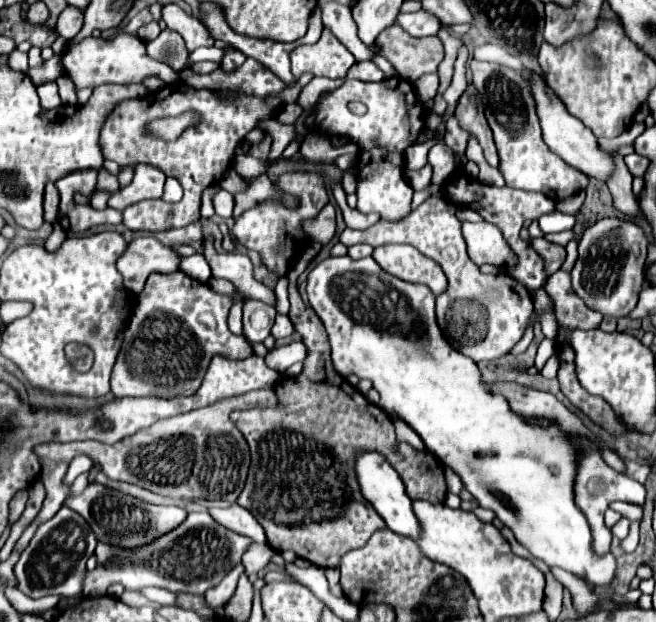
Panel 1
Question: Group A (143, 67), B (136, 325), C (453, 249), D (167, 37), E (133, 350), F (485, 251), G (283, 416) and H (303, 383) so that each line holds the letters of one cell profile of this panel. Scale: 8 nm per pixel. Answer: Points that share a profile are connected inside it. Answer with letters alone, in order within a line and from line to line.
A
B E
C
D
F
G H

